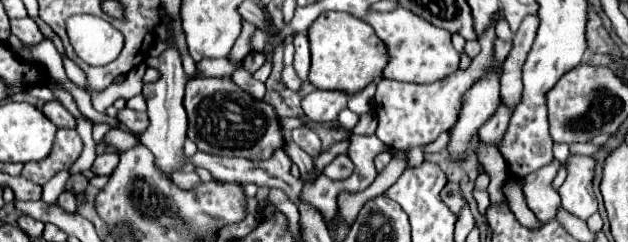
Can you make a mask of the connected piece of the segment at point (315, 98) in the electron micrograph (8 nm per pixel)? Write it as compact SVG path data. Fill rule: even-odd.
M313 90L301 100L301 108L305 116L313 122L331 122L339 116L343 108L347 108L349 102L347 92L339 90Z

